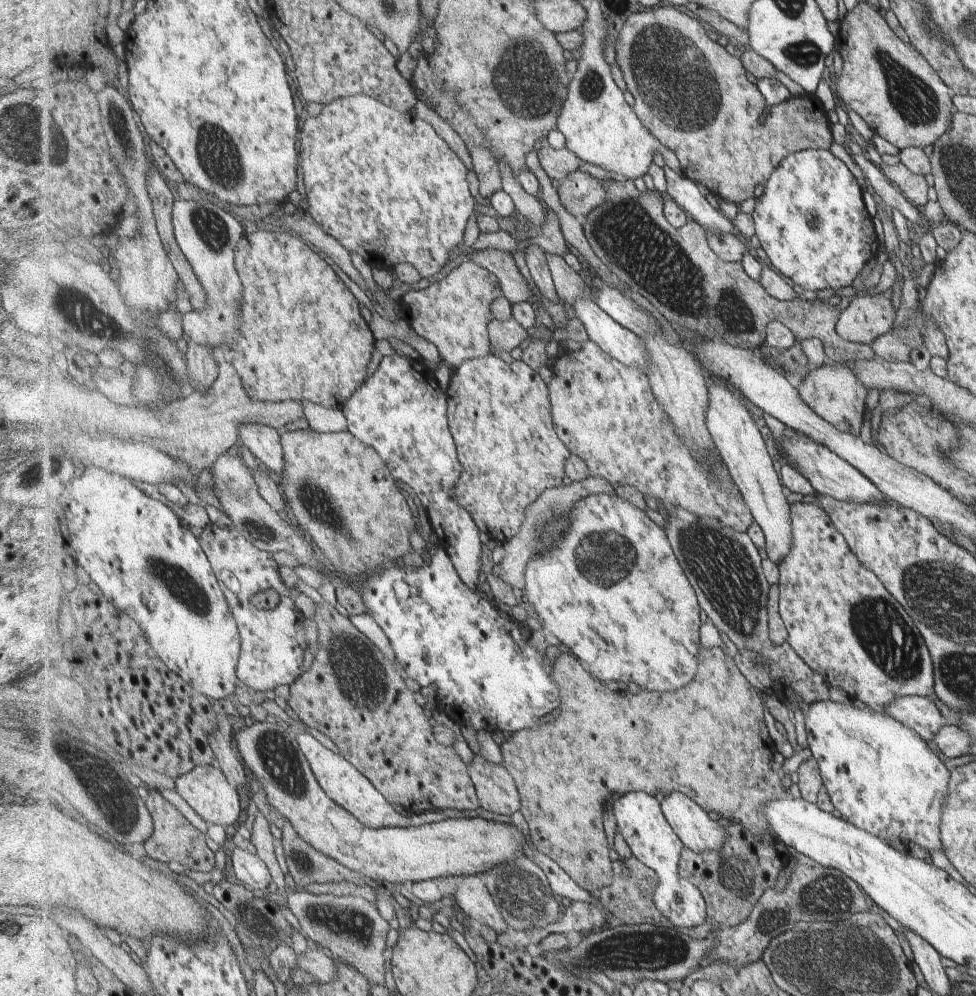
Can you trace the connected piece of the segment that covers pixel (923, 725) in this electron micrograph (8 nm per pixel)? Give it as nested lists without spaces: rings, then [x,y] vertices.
[[[904,696],[904,698],[894,700],[886,708],[888,716],[894,720],[901,721],[909,726],[918,736],[926,740],[934,740],[946,725],[946,719],[942,716],[937,704],[929,697]]]

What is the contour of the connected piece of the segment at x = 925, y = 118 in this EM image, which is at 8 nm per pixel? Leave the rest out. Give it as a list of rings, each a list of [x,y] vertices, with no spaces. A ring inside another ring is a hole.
[[[861,2],[851,12],[845,12],[839,30],[838,50],[844,60],[844,69],[840,78],[836,77],[838,96],[855,110],[874,130],[889,140],[900,151],[908,147],[925,148],[934,144],[952,123],[953,98],[949,87],[938,76],[931,64],[914,48],[905,44],[886,24],[884,9]]]

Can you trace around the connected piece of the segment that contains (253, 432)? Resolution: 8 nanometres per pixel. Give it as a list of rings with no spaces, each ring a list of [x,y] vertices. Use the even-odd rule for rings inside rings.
[[[242,424],[239,427],[244,449],[264,468],[282,475],[286,468],[283,436],[277,428],[264,424]]]

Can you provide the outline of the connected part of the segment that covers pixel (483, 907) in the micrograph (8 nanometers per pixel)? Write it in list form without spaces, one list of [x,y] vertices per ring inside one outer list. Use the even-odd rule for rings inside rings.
[[[469,875],[460,877],[458,879],[458,890],[457,890],[457,904],[472,918],[478,920],[482,925],[490,926],[498,933],[510,931],[512,928],[506,922],[506,918],[502,916],[500,910],[505,908],[499,908],[494,902],[494,896],[490,894],[486,882],[478,875]]]

